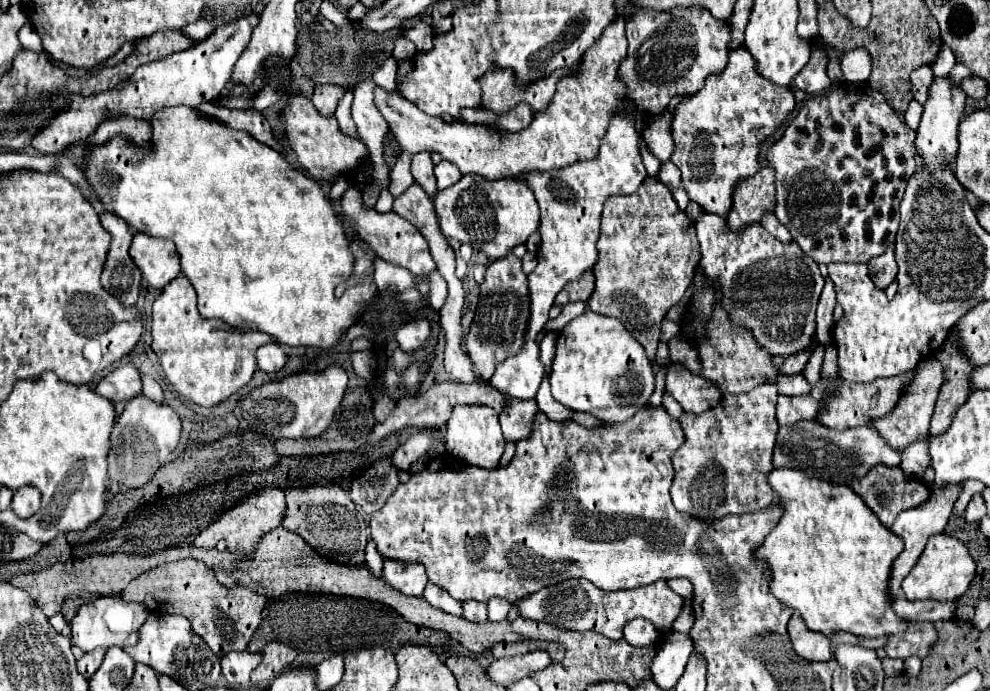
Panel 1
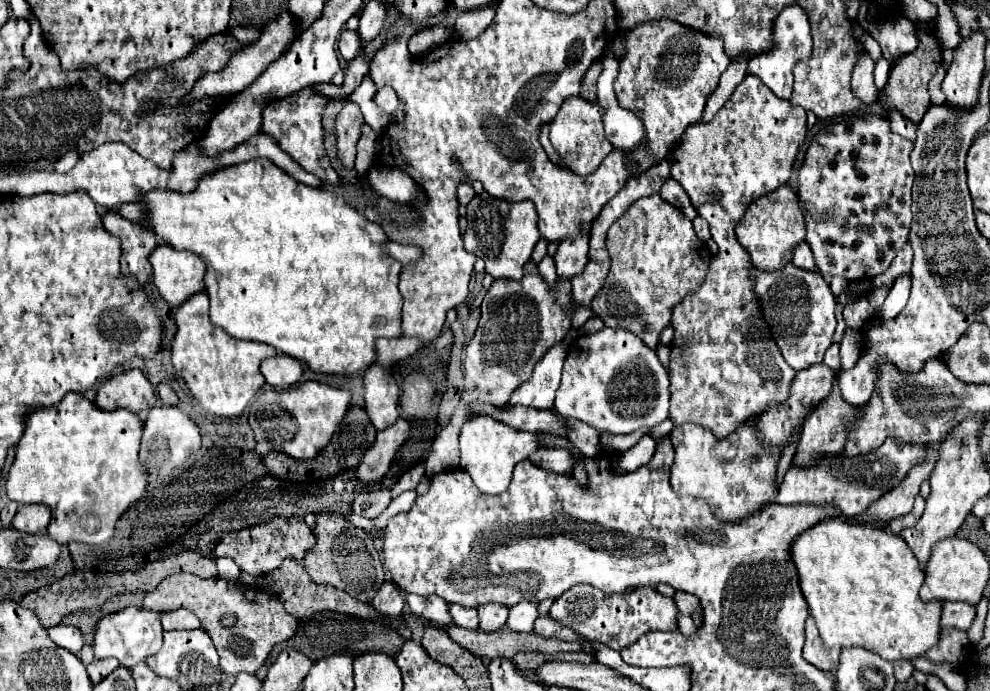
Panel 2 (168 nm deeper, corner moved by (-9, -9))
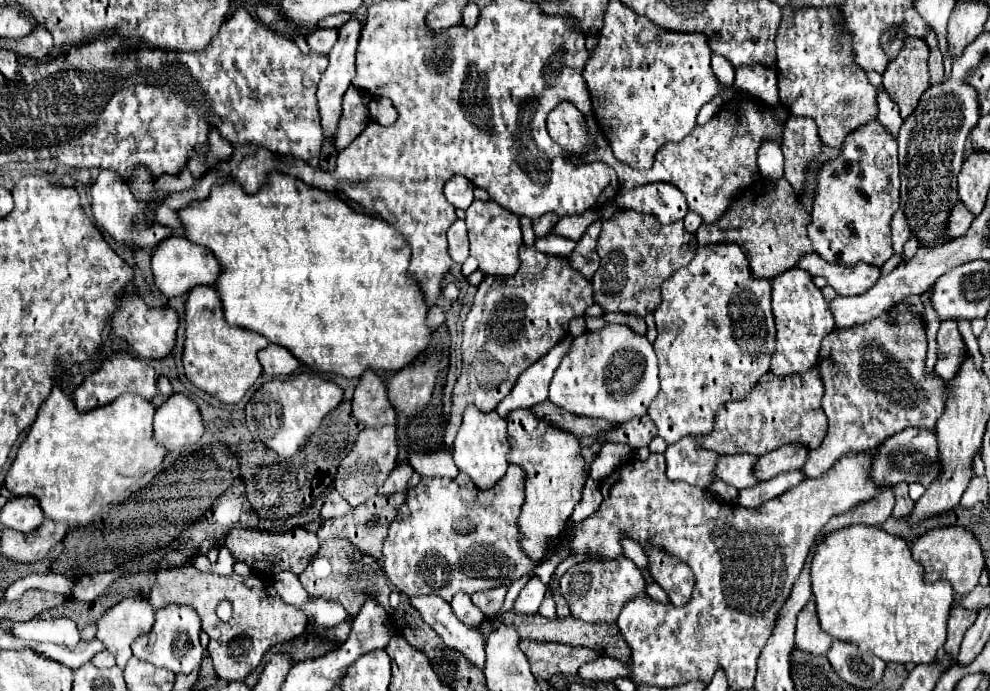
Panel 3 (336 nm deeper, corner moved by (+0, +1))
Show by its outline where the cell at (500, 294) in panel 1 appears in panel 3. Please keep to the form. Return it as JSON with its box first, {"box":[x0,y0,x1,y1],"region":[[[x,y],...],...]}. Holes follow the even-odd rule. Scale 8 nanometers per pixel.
{"box":[443,248,593,448],"region":[[[519,248],[521,266],[515,276],[485,276],[483,282],[477,288],[473,306],[467,314],[467,320],[463,322],[463,344],[461,344],[461,356],[463,366],[461,374],[453,388],[453,404],[449,414],[449,424],[445,426],[443,434],[443,446],[451,448],[455,434],[461,424],[461,414],[467,406],[477,406],[483,412],[491,412],[497,408],[497,404],[511,392],[515,380],[519,374],[529,368],[533,362],[537,362],[543,354],[547,354],[559,340],[563,340],[569,334],[569,320],[583,316],[585,308],[593,304],[593,288],[591,282],[585,280],[579,272],[575,272],[569,266],[567,258],[557,258],[543,254],[535,248]]]}

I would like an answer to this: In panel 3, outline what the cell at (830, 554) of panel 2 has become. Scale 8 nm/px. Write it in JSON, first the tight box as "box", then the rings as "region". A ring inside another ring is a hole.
{"box":[811,524,953,662],"region":[[[855,524],[851,528],[841,528],[831,536],[823,536],[811,558],[811,592],[823,632],[835,640],[853,642],[859,650],[873,652],[885,662],[933,662],[937,650],[945,644],[947,618],[953,604],[951,584],[947,580],[939,580],[939,586],[923,584],[923,568],[913,560],[907,542],[877,526]]]}

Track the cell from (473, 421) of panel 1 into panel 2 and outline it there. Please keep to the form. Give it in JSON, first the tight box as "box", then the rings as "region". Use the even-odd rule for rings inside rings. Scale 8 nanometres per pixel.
{"box":[460,416,540,494],"region":[[[476,416],[468,420],[460,432],[460,450],[462,450],[460,468],[472,476],[480,492],[502,494],[512,480],[514,466],[526,460],[538,448],[540,448],[540,436],[514,430],[490,416]]]}

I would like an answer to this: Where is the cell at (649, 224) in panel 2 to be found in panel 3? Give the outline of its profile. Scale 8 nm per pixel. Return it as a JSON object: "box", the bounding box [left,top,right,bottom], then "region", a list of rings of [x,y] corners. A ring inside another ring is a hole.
{"box":[591,208,695,318],"region":[[[617,208],[615,214],[603,222],[597,240],[601,266],[591,280],[593,300],[605,312],[627,312],[627,316],[645,318],[659,306],[663,280],[687,266],[691,258],[695,258],[695,252],[695,234],[683,228],[683,220],[665,226],[651,214],[641,214],[631,208]]]}

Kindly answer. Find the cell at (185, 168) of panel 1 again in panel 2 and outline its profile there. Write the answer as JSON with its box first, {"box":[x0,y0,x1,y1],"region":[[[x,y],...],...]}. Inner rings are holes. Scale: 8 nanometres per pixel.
{"box":[142,160,402,374],"region":[[[252,160],[240,166],[230,166],[206,176],[192,194],[176,194],[168,190],[152,190],[142,204],[146,210],[146,222],[150,224],[152,232],[162,240],[170,242],[170,246],[178,250],[190,250],[196,256],[204,258],[208,266],[206,274],[206,294],[210,298],[210,318],[216,326],[224,328],[228,334],[240,340],[254,340],[274,346],[278,352],[284,352],[292,358],[298,358],[308,364],[310,370],[320,374],[356,374],[366,370],[376,362],[376,340],[378,338],[400,338],[402,336],[402,294],[398,290],[398,278],[402,272],[402,264],[394,260],[390,254],[384,252],[384,242],[388,242],[384,230],[374,222],[368,222],[366,216],[358,214],[340,194],[326,192],[322,188],[304,186],[294,178],[288,178],[284,170],[272,166],[272,162]]]}

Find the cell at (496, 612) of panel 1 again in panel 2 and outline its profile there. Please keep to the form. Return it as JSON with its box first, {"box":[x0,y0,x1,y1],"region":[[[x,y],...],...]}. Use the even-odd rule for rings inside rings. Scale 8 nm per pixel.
{"box":[506,600,538,632],"region":[[[522,600],[510,608],[510,616],[506,624],[512,626],[512,630],[516,632],[532,632],[536,618],[538,618],[538,602]]]}

